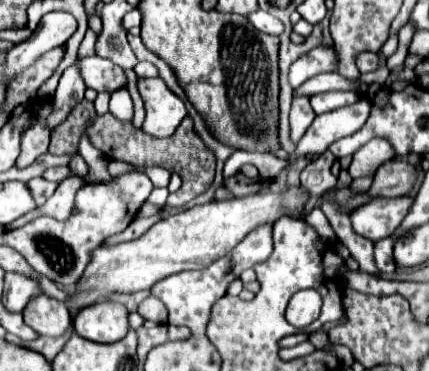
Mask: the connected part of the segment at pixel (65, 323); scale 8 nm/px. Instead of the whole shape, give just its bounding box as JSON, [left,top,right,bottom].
[22,295,72,337]

